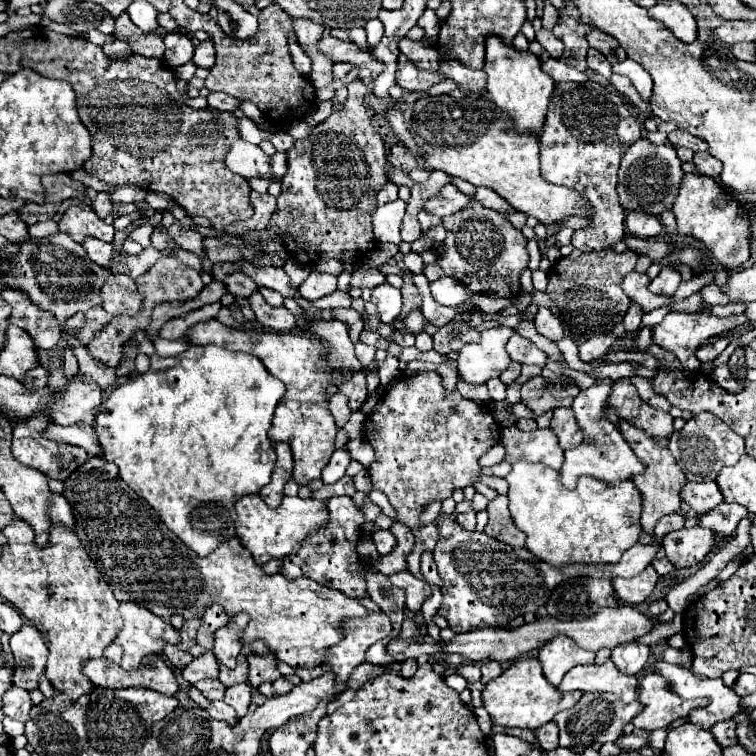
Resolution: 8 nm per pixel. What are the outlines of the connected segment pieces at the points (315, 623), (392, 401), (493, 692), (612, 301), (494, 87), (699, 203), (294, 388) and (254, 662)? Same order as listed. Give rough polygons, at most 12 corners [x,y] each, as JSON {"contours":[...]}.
{"contours":[[[90,457],[64,481],[120,603],[244,611],[244,643],[322,665],[366,607],[266,575],[236,537],[194,555]],[[436,371],[400,377],[366,417],[368,473],[416,535],[480,481],[502,427]],[[536,657],[482,689],[500,727],[536,729],[582,693],[560,693]],[[630,249],[562,257],[546,293],[572,339],[608,333],[630,299]],[[486,41],[488,97],[540,135],[554,81],[534,53]],[[684,175],[672,213],[724,269],[750,259],[750,219],[712,177]],[[192,325],[184,341],[258,357],[286,385],[268,437],[294,481],[334,453],[326,347],[298,333]],[[272,651],[250,653],[250,685],[258,689],[280,677]]]}

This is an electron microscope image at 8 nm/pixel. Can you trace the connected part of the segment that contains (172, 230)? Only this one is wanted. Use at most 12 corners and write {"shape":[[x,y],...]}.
{"shape":[[180,221],[168,227],[182,249],[194,251],[202,259],[202,235],[182,227]]}

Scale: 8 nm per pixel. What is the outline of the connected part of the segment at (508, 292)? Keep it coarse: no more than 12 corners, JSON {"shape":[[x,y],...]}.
{"shape":[[472,201],[442,219],[448,235],[428,281],[516,297],[524,235]]}

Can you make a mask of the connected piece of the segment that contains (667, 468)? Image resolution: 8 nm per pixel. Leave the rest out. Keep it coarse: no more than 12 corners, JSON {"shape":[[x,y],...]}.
{"shape":[[628,421],[620,433],[646,467],[632,477],[644,497],[642,531],[682,505],[684,473],[666,447]]}

